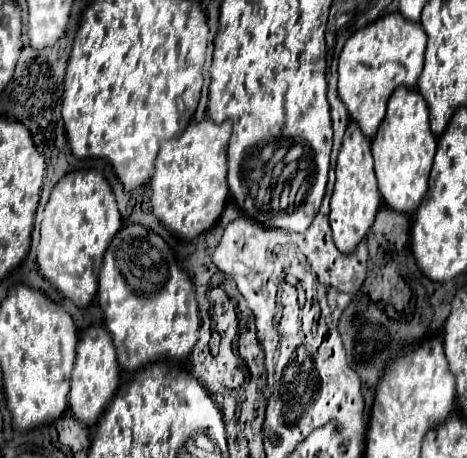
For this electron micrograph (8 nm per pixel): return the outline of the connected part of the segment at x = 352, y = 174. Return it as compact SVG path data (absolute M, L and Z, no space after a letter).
M349 122L349 130L345 130L345 138L341 144L341 152L335 168L337 180L331 196L331 228L335 246L341 252L351 252L367 234L373 224L375 212L381 206L381 194L377 190L377 180L373 172L373 156L371 156L371 140L365 138L355 122Z

